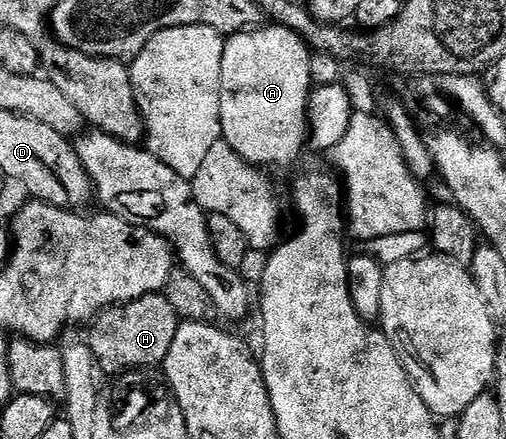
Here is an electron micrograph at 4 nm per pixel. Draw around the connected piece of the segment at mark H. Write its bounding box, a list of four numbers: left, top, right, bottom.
[87,293,178,372]

